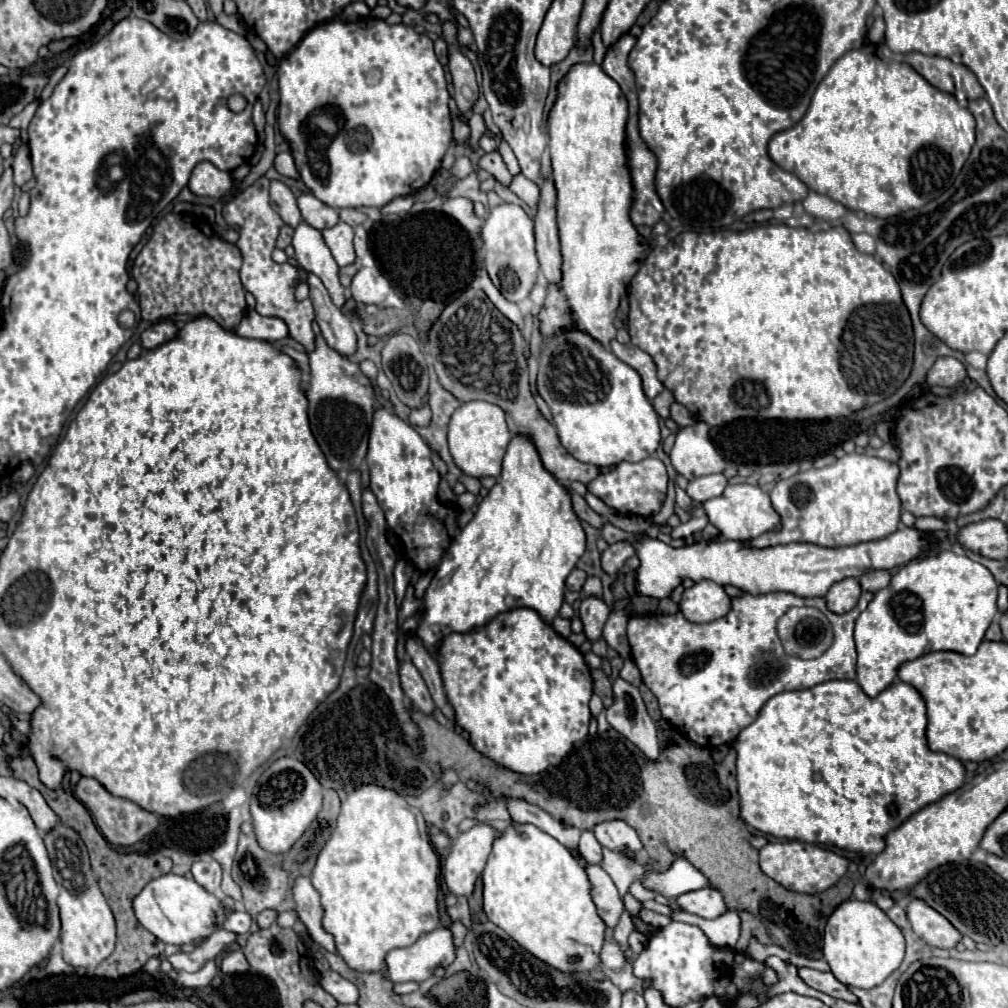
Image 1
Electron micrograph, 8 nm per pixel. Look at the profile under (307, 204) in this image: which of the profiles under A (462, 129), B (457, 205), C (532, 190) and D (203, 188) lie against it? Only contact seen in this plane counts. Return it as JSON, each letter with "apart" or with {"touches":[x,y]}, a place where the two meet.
{"A":"apart","B":"apart","C":"apart","D":"apart"}

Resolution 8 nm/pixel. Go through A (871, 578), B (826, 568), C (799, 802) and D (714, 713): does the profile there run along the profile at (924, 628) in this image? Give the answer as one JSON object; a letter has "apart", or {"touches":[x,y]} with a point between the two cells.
{"A":{"touches":[887,584]},"B":{"touches":[911,559]},"C":{"touches":[878,693]},"D":{"touches":[855,644]}}

